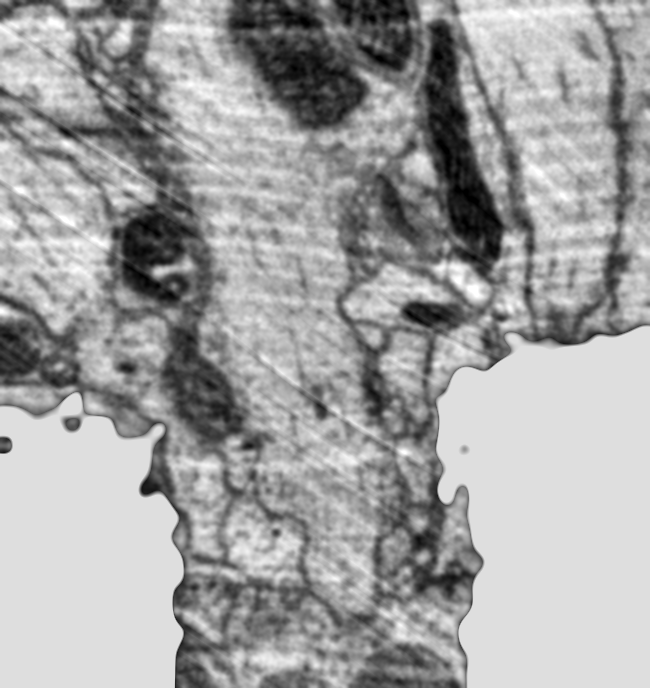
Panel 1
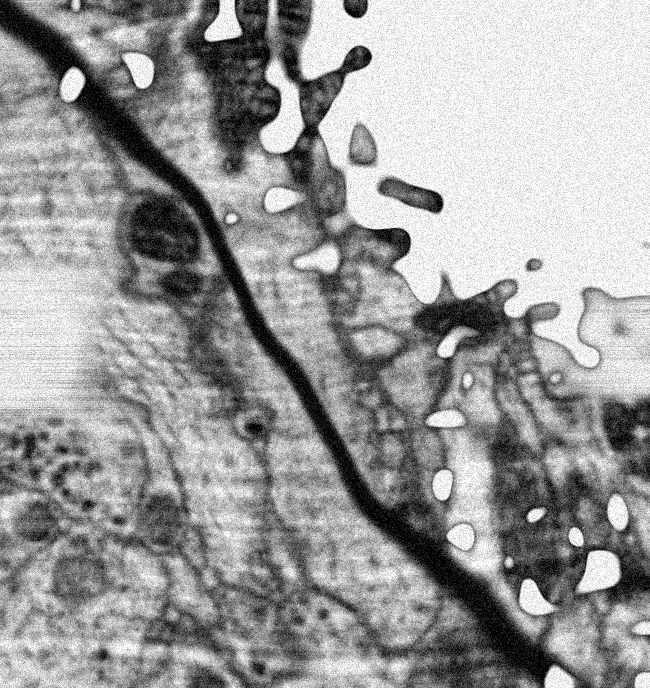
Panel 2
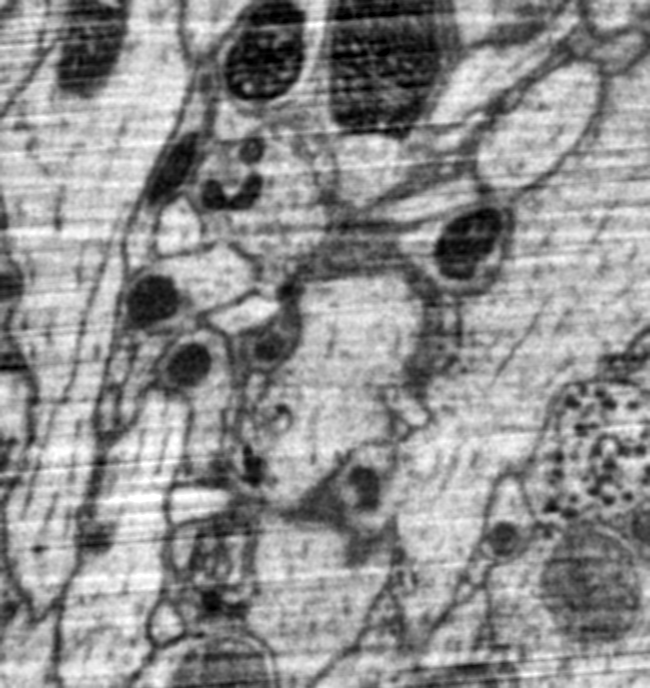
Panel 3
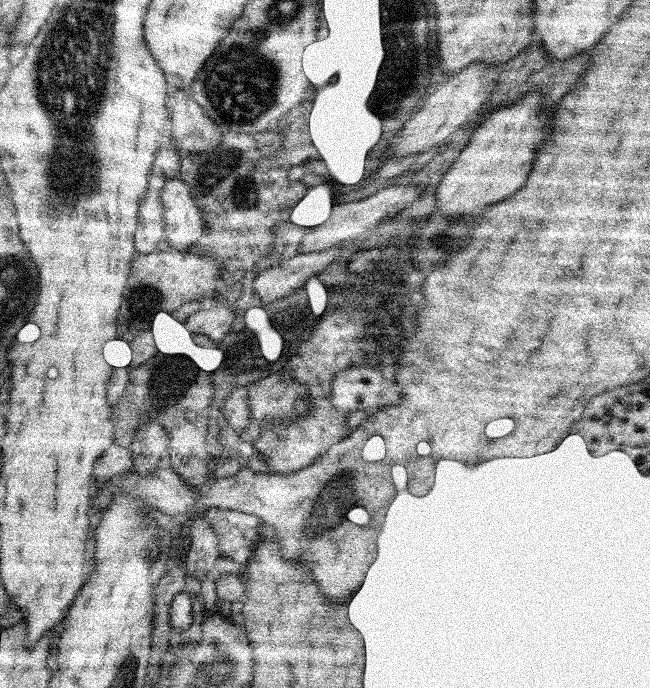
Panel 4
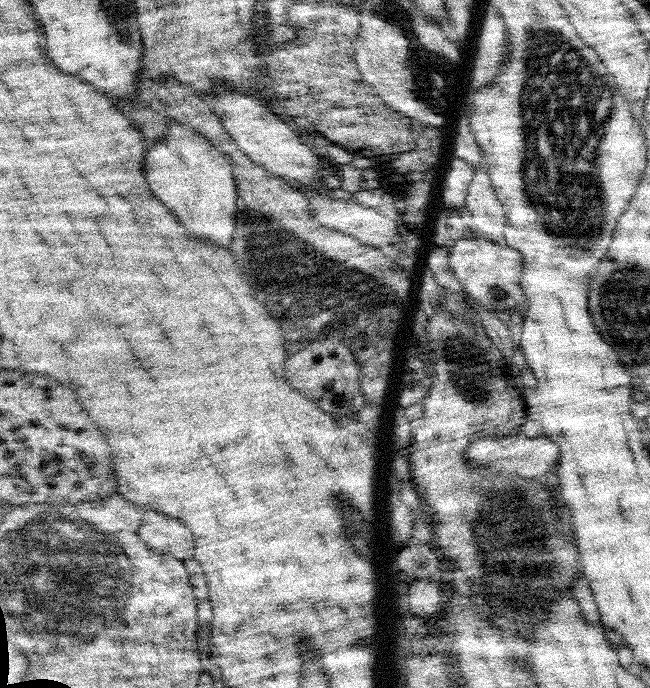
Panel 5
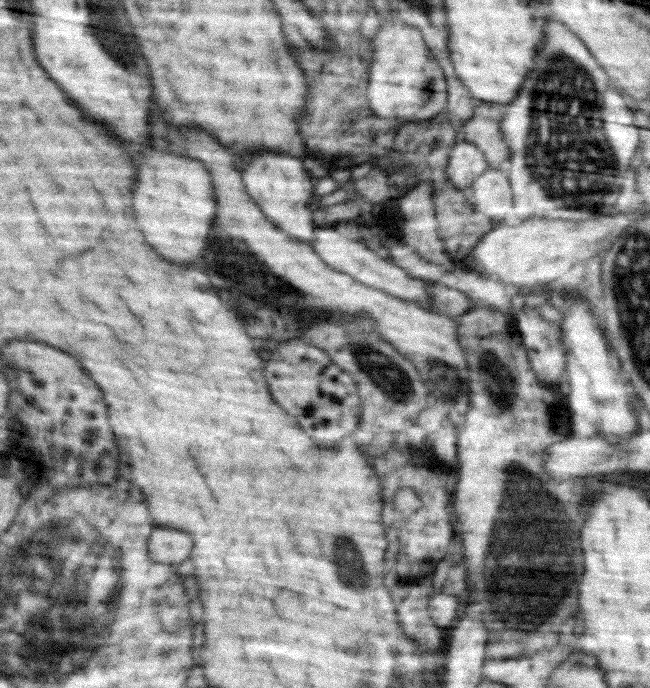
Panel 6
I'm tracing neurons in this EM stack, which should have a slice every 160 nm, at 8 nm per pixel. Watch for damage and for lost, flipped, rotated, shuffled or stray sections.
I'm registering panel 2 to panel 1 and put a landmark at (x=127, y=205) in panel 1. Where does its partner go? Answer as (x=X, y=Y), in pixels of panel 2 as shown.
(x=127, y=191)

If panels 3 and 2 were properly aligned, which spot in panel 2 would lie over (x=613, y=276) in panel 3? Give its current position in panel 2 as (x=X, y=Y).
(x=24, y=262)

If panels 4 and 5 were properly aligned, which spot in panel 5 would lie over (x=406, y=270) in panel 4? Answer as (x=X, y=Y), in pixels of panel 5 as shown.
(x=261, y=273)

